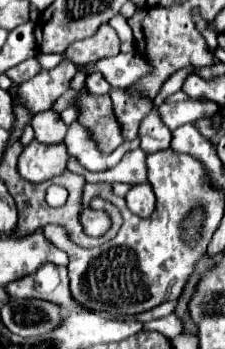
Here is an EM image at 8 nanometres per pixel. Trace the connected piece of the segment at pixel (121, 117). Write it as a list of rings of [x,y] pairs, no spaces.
[[[111,89],[109,95],[113,99],[117,121],[123,127],[123,137],[135,139],[142,119],[148,115],[153,104],[146,98],[131,95],[128,89]]]

